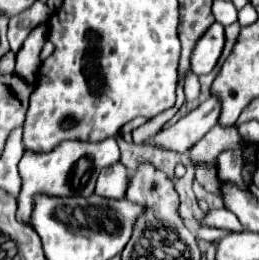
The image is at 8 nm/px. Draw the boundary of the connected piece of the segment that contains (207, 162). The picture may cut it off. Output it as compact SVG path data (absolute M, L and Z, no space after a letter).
M217 124L213 126L201 142L197 142L195 146L191 146L189 154L191 160L195 164L195 180L211 194L223 198L221 192L221 182L217 180L217 170L215 170L215 162L217 156L227 150L227 148L239 148L241 146L241 136L237 132L237 126L223 126Z

